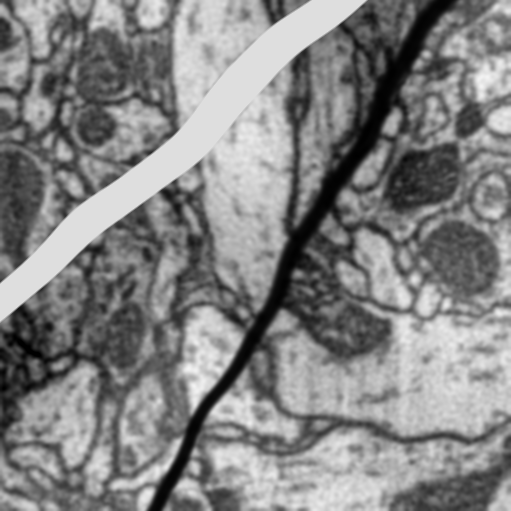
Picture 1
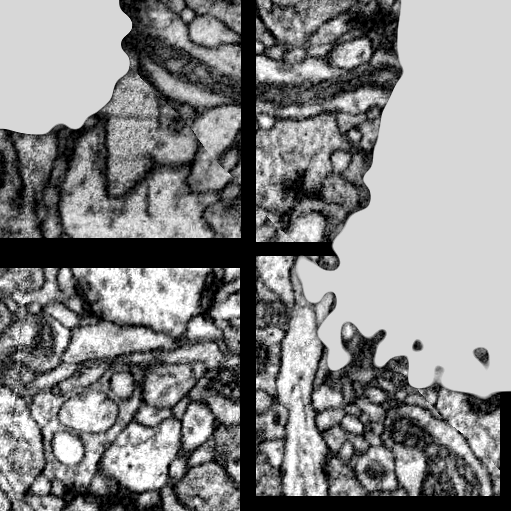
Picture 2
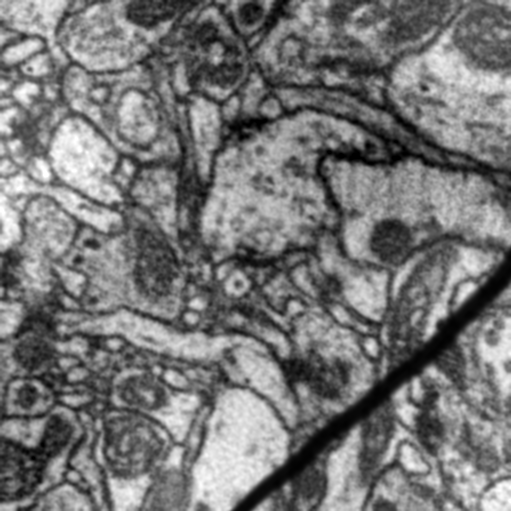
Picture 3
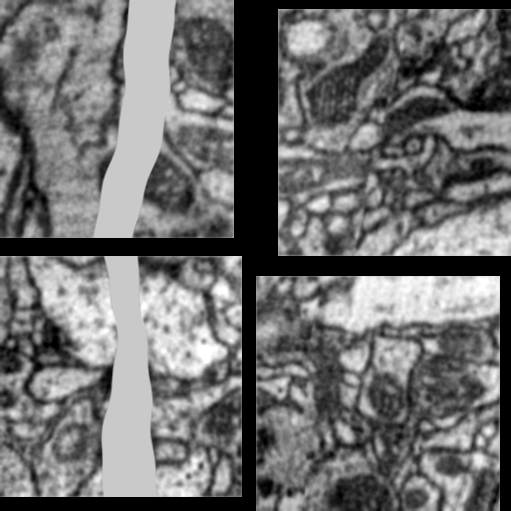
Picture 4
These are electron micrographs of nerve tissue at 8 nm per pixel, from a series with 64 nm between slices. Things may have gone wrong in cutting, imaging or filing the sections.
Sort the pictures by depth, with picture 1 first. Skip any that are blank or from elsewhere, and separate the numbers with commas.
1, 4, 3, 2

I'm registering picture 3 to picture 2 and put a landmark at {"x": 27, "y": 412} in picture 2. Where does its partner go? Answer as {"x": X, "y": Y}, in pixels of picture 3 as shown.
{"x": 141, "y": 56}

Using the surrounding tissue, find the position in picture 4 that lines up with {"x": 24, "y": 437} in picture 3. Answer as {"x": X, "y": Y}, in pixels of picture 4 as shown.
{"x": 455, "y": 493}

